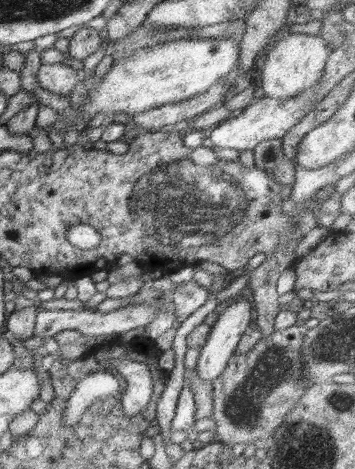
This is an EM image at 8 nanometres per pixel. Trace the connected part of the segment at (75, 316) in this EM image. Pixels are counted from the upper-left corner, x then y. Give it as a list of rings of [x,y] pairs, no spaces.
[[[156,301],[152,303],[146,303],[144,305],[132,305],[132,307],[120,307],[114,311],[108,313],[102,313],[99,311],[88,310],[45,310],[38,309],[38,314],[36,314],[35,320],[35,331],[34,336],[38,338],[52,338],[58,332],[64,330],[76,330],[84,336],[94,336],[98,339],[102,335],[115,335],[118,338],[122,334],[128,332],[129,330],[134,330],[138,326],[145,326],[150,324],[152,320],[156,318]]]

